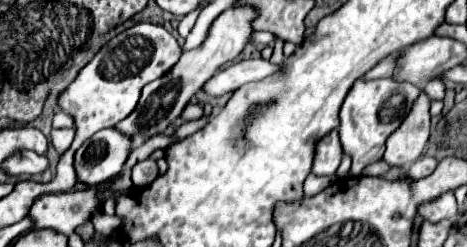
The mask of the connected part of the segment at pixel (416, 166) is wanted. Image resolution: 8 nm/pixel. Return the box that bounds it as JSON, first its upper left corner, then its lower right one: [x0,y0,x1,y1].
[408,156,438,180]

